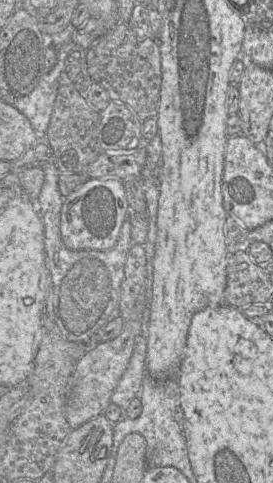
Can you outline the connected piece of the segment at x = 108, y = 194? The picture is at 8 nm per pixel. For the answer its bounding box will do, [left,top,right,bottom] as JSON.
[60,179,129,250]

